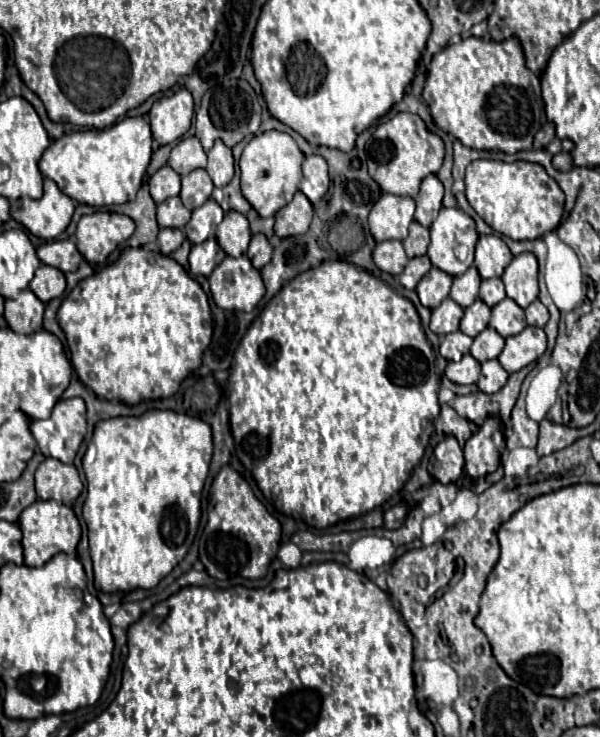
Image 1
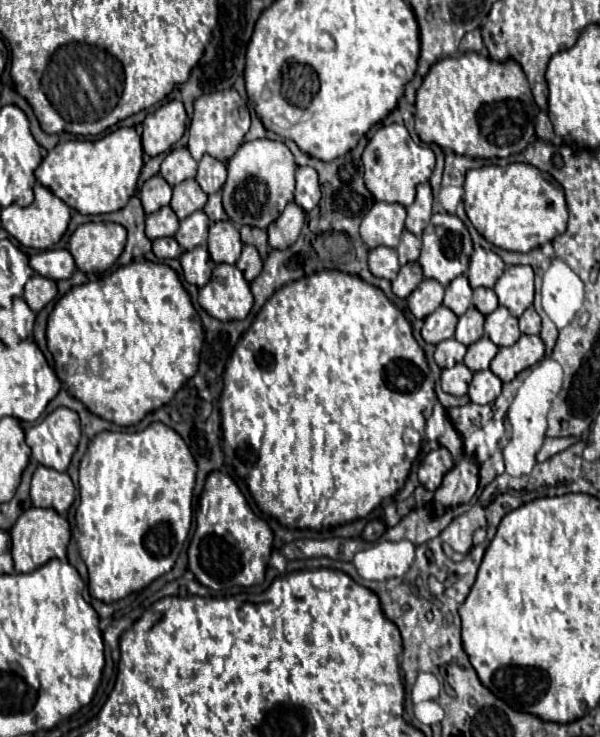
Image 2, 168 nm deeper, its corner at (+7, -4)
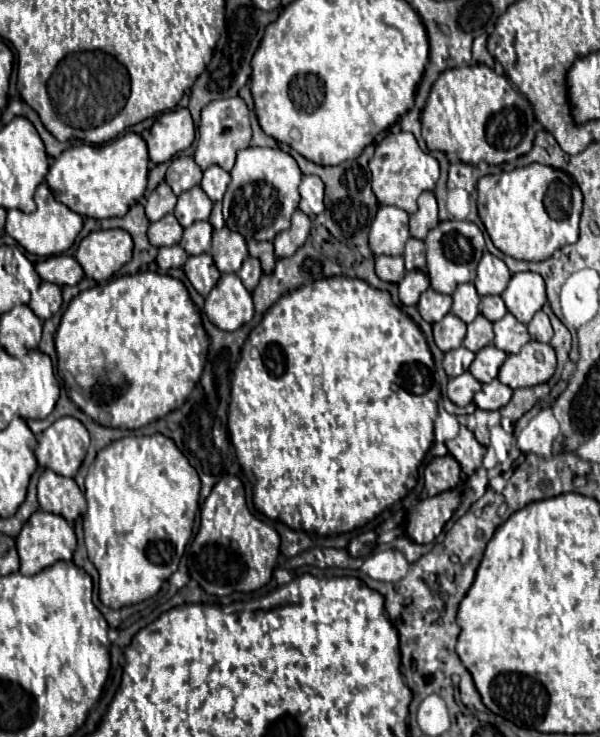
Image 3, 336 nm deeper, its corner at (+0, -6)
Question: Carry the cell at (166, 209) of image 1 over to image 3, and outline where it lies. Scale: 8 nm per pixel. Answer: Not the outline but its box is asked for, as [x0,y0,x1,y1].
[147,215,183,247]

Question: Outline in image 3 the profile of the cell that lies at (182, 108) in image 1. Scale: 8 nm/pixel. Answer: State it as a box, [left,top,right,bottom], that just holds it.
[147,109,195,163]

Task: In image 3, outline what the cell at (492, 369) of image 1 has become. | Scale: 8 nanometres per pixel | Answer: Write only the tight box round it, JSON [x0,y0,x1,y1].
[473,379,513,411]

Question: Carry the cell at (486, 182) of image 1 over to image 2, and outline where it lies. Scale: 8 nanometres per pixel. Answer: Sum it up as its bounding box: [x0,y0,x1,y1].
[464,163,568,253]

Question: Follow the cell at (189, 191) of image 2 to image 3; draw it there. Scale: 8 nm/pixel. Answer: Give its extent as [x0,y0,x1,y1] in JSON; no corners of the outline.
[175,187,213,227]

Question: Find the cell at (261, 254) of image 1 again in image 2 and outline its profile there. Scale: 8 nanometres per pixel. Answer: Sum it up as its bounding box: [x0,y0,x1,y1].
[236,245,262,281]

